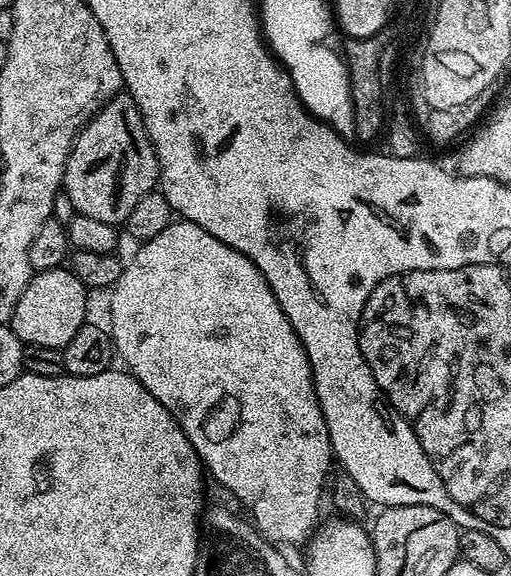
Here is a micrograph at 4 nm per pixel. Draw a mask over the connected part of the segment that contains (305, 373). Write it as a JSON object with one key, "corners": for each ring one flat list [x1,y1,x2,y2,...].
{"corners":[[174,221,167,229,163,229,163,233,159,233,159,237,146,239,138,247,141,248,134,253,130,263,128,261,124,264,121,276,112,286,111,294,108,296,110,297,108,326,111,328,113,346,120,362,122,359,126,363,122,364,131,374,173,414,211,479,213,474,213,479,219,486,226,487,243,506,249,507,248,518,264,539,268,539,274,545,301,542,304,544,318,526,317,514,321,511,321,490,324,487,326,490,327,487,325,474,329,471,329,459,331,463,329,430,317,400,317,390,313,388,313,370,309,367,309,358,295,329,287,321,275,293,271,293,263,273,259,273,257,266,248,257,231,249,223,241,211,237,211,233,199,229,199,225,194,223]]}

